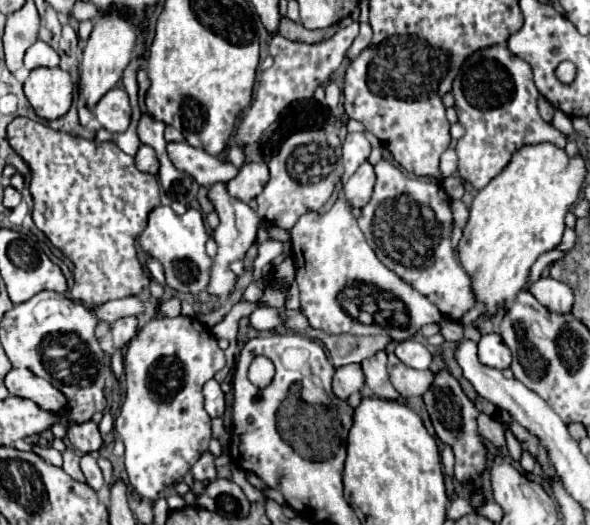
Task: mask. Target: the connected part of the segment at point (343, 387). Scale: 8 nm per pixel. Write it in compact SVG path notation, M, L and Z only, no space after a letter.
M346 364L340 366L334 374L334 382L332 382L332 390L338 398L346 400L350 394L360 392L364 386L364 374L362 374L362 366L360 364Z

